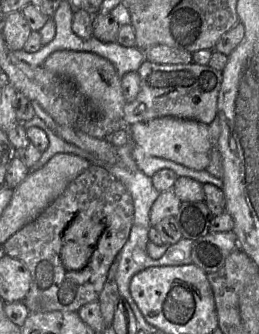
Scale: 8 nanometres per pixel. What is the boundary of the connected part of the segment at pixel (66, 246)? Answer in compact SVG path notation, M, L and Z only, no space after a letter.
M75 218L71 221L62 237L61 262L67 270L77 271L87 265L104 230L104 227L83 227L83 224L79 223L79 218Z

